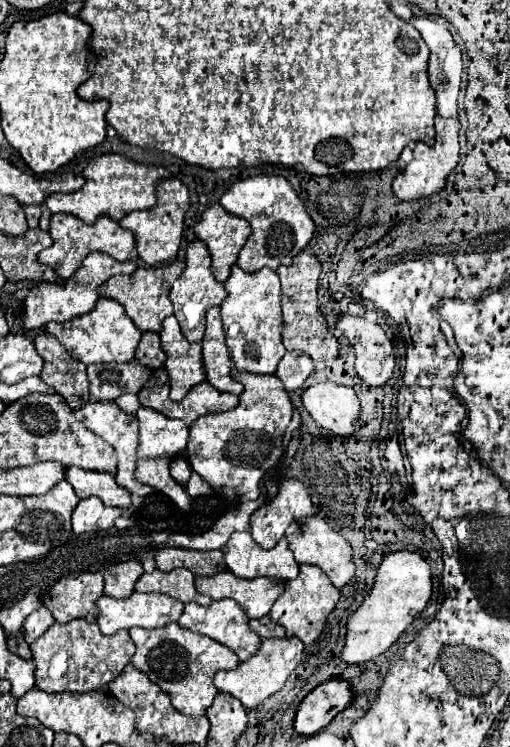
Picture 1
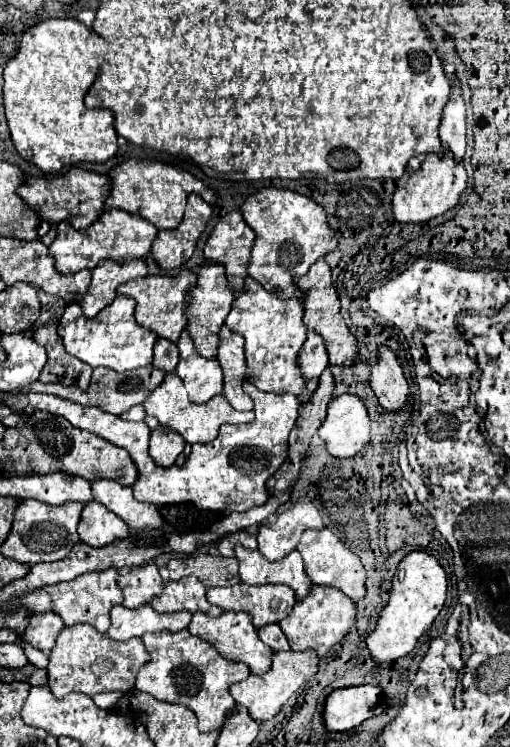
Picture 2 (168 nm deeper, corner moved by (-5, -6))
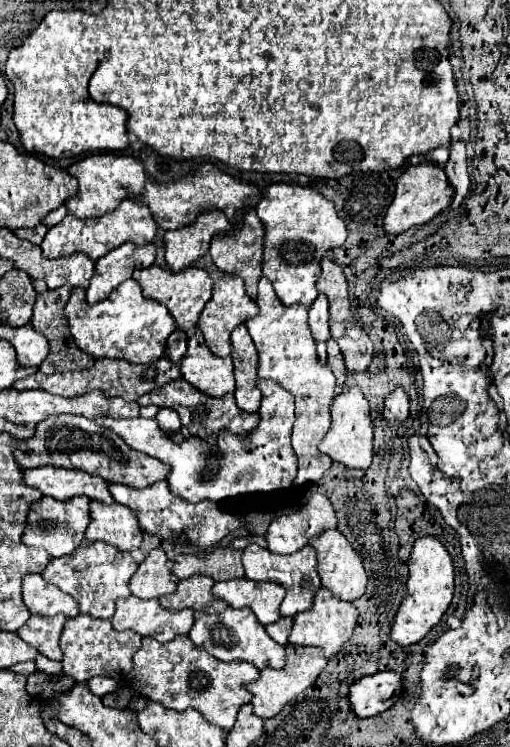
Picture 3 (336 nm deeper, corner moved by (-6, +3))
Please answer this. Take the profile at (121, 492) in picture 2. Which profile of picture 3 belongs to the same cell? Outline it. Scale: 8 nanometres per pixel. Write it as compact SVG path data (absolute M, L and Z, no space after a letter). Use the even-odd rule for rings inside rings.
M157 481L155 485L149 485L145 489L135 489L121 483L109 483L109 491L117 503L127 505L137 515L141 529L159 535L161 539L175 539L179 533L185 533L189 543L201 549L209 549L211 545L221 541L227 533L243 525L235 515L223 513L213 501L201 501L197 505L191 505L187 501L181 501L179 497L173 497L173 493L169 493L167 481Z

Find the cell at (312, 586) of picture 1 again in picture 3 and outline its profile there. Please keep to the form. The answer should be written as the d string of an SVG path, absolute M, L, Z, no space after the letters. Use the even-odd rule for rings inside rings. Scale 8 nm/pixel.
M321 587L315 593L315 597L313 597L313 605L307 611L301 611L301 613L297 613L293 617L293 629L291 629L291 635L289 635L289 643L321 647L325 657L329 659L329 657L333 657L341 649L341 645L347 639L351 639L355 623L357 623L357 617L359 617L359 613L357 613L353 603L341 601L329 589Z

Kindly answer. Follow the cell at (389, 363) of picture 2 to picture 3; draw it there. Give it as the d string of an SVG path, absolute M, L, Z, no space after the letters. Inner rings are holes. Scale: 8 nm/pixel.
M395 387L387 397L385 397L385 409L383 417L387 421L405 421L409 415L409 397L403 391L403 387Z

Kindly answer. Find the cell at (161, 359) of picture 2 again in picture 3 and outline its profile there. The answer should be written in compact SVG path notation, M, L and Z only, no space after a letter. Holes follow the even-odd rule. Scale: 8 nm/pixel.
M177 329L175 333L169 335L167 339L167 347L165 347L165 357L171 359L173 363L181 361L181 357L185 355L187 351L187 335L181 333L181 329Z

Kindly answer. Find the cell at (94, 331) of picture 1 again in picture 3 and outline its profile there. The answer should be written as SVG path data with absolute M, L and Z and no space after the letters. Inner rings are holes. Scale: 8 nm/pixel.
M127 279L117 287L107 301L99 301L91 307L85 301L85 291L75 287L69 303L65 305L65 317L77 347L95 359L111 357L125 359L129 363L153 363L163 357L165 341L169 333L175 331L175 321L169 317L169 311L153 299L145 299L139 283L133 279Z

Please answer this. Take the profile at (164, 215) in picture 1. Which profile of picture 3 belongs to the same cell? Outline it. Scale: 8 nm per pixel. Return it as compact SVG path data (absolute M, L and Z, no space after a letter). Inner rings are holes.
M221 209L203 211L195 223L165 233L165 261L171 271L181 271L209 251L215 233L229 231L229 219Z

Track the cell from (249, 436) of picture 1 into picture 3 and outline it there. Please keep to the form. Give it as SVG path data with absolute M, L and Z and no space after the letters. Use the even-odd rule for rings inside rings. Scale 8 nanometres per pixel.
M259 379L257 387L263 393L263 401L259 407L261 421L249 433L249 443L245 443L239 435L221 431L217 437L217 451L201 437L189 437L181 445L173 443L169 437L161 433L155 419L143 419L143 417L113 419L113 417L101 415L95 419L95 423L115 431L119 437L127 441L129 447L169 465L171 467L167 473L169 489L173 495L181 497L187 503L199 503L199 501L217 503L221 499L247 495L247 493L271 493L277 489L291 487L293 477L297 473L297 457L291 447L291 429L295 423L295 413L293 413L295 401L293 401L293 393L289 393L275 381ZM211 457L217 459L217 465L219 465L217 473L211 471L211 463L209 463Z

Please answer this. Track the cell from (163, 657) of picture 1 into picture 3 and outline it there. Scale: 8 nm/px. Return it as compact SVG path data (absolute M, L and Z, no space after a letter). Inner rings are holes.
M177 635L169 643L159 643L153 637L143 637L141 649L133 657L133 673L129 673L129 687L139 695L153 699L169 709L197 709L211 725L217 725L229 731L235 725L237 711L241 705L251 701L251 693L247 691L247 683L259 677L259 669L255 665L237 661L223 663L217 657L211 657L203 649L199 649L187 635Z

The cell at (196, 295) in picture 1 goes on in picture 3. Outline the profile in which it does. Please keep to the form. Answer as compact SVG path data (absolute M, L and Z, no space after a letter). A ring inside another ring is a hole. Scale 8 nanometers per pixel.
M225 273L221 279L217 279L217 281L213 283L213 297L211 297L211 301L205 305L205 309L201 311L197 327L201 329L209 351L211 351L213 355L217 355L217 357L227 357L227 355L231 355L229 333L231 333L237 325L241 325L245 319L249 319L251 315L257 315L257 305L255 305L255 301L245 293L245 287L243 287L241 277L235 277L235 275Z

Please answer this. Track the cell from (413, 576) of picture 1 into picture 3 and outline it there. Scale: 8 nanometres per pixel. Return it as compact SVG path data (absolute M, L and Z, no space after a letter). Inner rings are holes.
M423 537L417 539L411 557L409 557L409 579L407 579L407 589L401 601L401 607L397 609L393 623L391 623L391 641L395 641L401 647L413 645L421 641L433 625L437 625L447 611L451 597L453 597L453 563L447 553L447 549L435 539L435 537Z

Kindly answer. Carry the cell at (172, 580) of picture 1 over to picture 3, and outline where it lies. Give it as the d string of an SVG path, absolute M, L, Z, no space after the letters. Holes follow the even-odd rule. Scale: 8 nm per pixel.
M193 575L189 579L183 579L177 583L175 593L171 595L163 595L159 599L159 603L167 609L199 609L205 613L219 613L227 607L227 603L223 599L213 597L211 587L213 587L213 579L205 577L205 575Z

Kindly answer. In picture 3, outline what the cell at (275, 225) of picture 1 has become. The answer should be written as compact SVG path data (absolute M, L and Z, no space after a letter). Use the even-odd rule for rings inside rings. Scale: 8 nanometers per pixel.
M287 183L269 185L255 205L255 213L265 225L263 275L273 283L281 303L303 303L309 307L319 295L315 287L319 261L327 251L343 245L347 237L345 221L337 215L335 205L313 187Z

